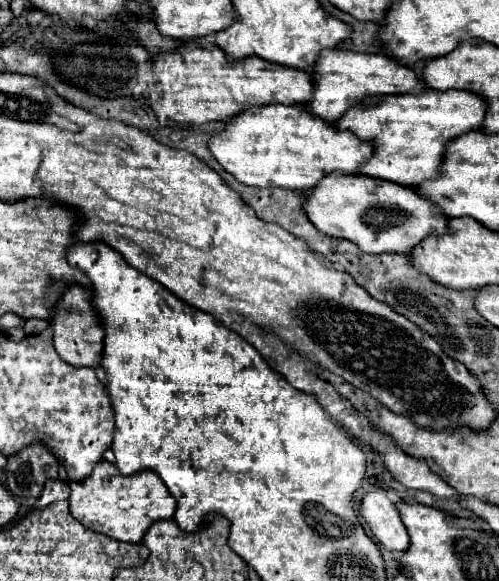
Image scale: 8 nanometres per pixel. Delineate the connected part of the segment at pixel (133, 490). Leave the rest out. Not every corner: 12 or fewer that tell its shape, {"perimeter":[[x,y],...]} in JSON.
{"perimeter":[[100,461],[70,483],[72,517],[86,529],[140,543],[172,519],[156,473],[124,477]]}

